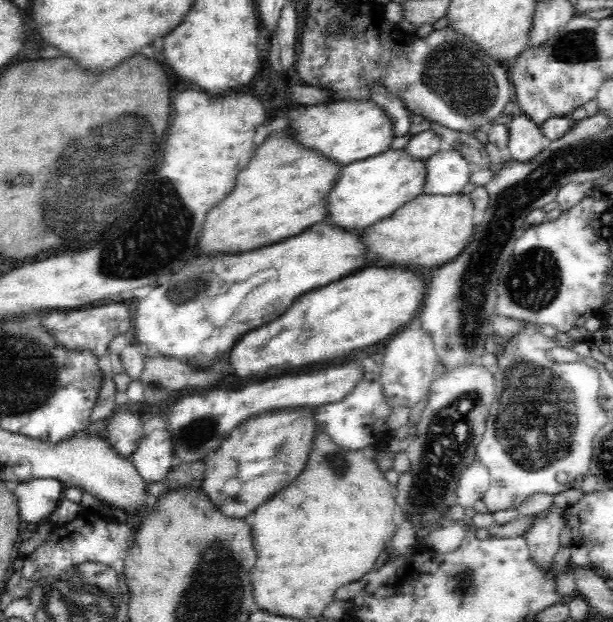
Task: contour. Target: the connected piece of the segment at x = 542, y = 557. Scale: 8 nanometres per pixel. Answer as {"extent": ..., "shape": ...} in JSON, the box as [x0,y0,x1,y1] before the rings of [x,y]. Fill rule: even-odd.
{"extent":[522,508,565,569],"shape":[[[551,508],[548,516],[533,514],[531,526],[522,537],[528,544],[532,560],[543,569],[548,569],[549,564],[554,562],[554,557],[559,550],[559,534],[565,522],[563,511]]]}

